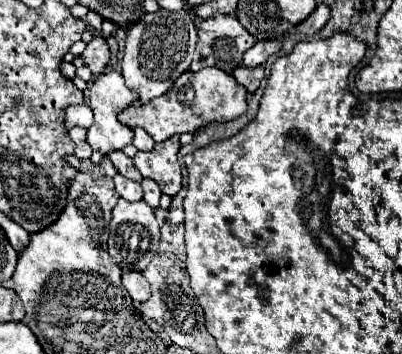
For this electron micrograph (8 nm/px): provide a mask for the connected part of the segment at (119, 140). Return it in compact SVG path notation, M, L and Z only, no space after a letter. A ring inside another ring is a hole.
M106 71L106 73L98 75L98 79L92 83L92 87L90 87L90 107L94 111L94 123L88 129L88 143L94 149L94 153L90 157L90 161L94 165L98 165L102 161L102 157L108 155L110 151L120 151L120 149L124 149L132 141L132 135L134 135L132 129L126 127L126 125L120 125L116 117L118 117L118 113L122 109L126 109L136 99L138 99L136 93L130 91L124 85L124 77L118 71Z

